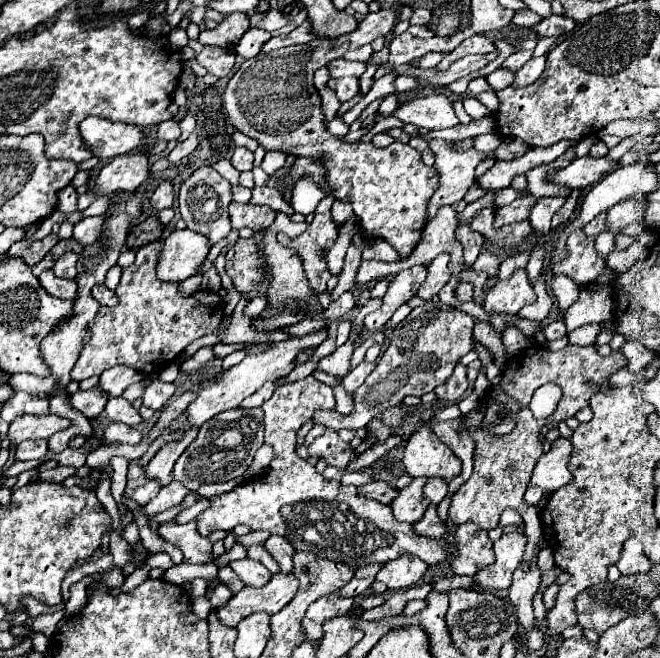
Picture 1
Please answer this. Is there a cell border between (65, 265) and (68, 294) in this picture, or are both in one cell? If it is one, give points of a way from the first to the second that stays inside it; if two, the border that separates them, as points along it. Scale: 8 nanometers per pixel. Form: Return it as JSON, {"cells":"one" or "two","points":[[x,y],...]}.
{"cells":"two","points":[[53,270],[54,274],[58,278],[65,278],[70,280],[76,279]]}

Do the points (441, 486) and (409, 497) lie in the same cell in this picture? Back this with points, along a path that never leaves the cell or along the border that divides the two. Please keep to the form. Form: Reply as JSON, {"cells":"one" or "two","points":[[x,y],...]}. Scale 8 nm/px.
{"cells":"two","points":[[427,479],[424,488],[424,496],[431,505]]}

